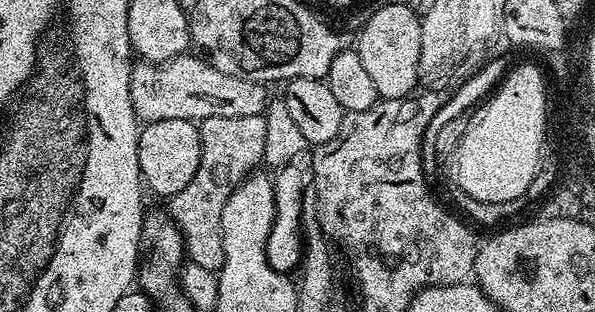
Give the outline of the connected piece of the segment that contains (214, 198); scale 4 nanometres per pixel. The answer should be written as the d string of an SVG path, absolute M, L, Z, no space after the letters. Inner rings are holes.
M263 114L257 116L213 116L198 123L201 136L201 164L197 164L197 173L181 192L177 192L169 202L169 213L175 226L183 234L183 245L188 259L201 268L218 271L223 266L223 237L221 236L221 216L231 193L242 184L244 178L260 169L264 161L266 140L266 120Z

